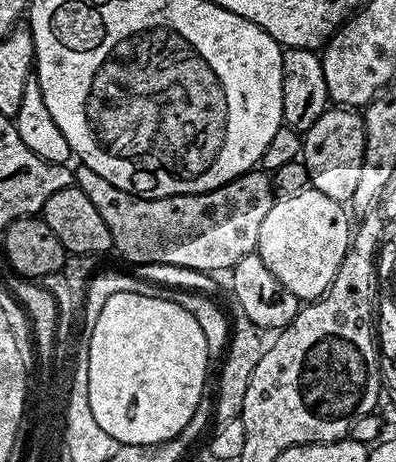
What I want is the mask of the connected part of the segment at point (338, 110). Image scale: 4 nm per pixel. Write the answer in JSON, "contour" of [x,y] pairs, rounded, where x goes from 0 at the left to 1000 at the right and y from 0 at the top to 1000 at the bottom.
{"contour":[[[826,232],[763,301],[760,346],[773,353],[783,400],[818,413],[828,431],[866,439],[891,437],[909,361],[919,361],[924,264],[912,242],[884,232]]]}

